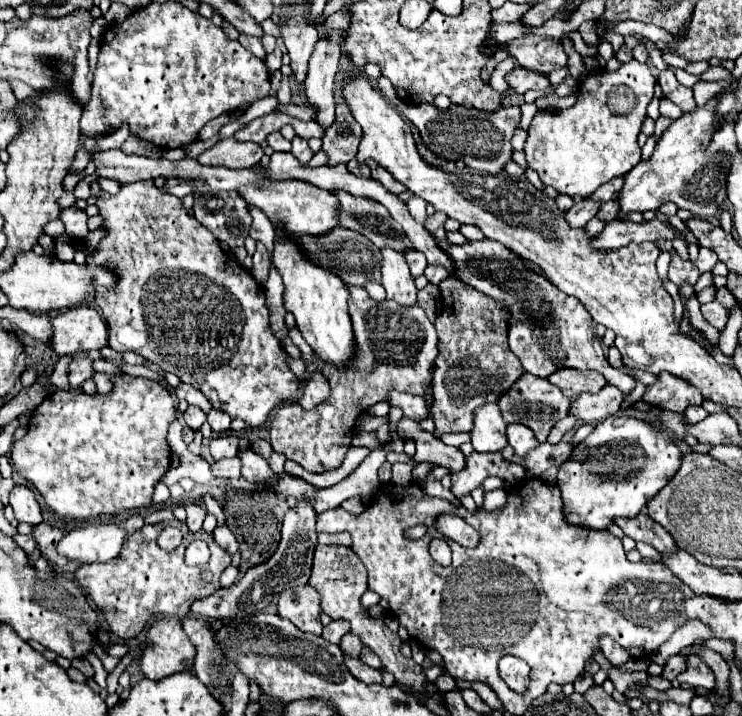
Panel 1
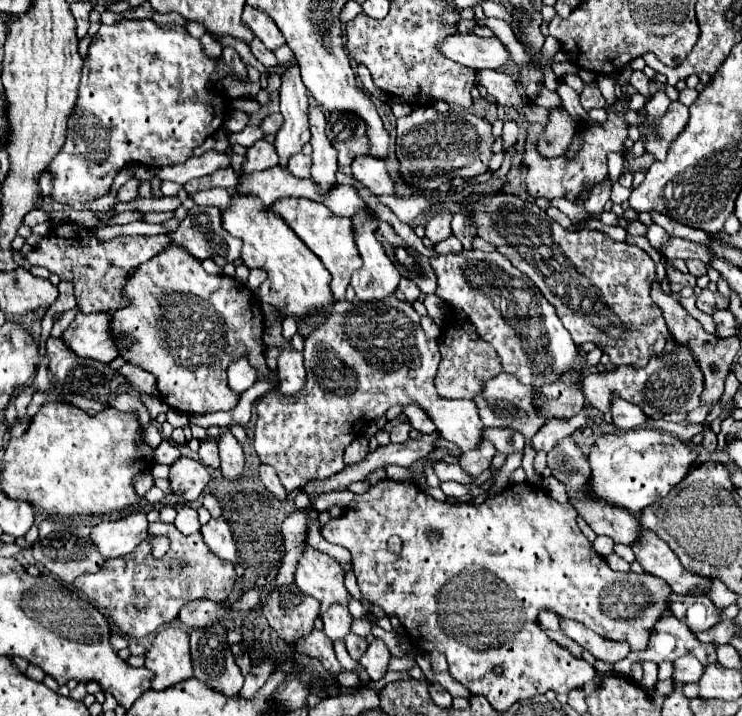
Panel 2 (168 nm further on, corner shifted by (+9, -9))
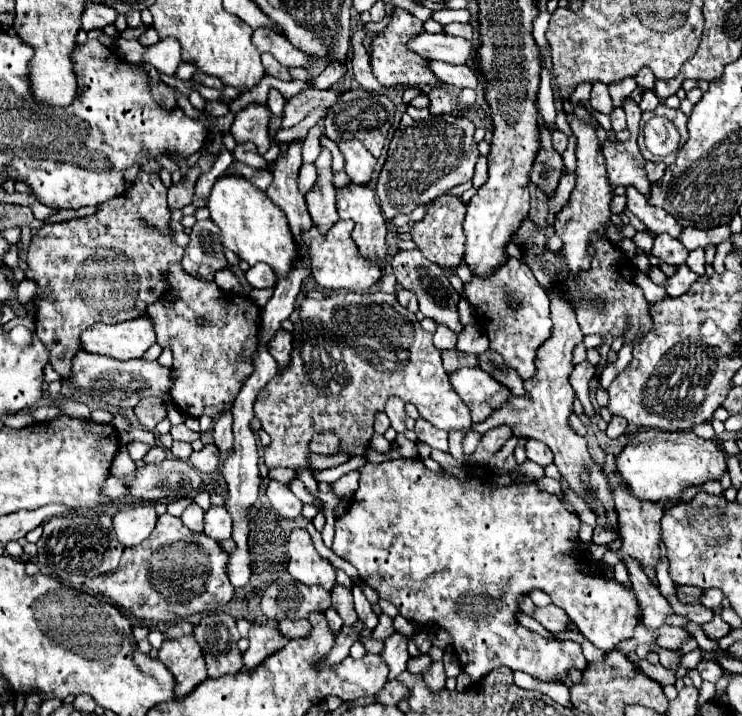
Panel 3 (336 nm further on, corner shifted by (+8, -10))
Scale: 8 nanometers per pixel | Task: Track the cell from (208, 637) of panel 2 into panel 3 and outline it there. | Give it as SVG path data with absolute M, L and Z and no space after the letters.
M214 612L202 618L194 628L194 638L202 648L208 676L236 676L242 670L242 654L236 646L240 634L236 630L236 620L224 612Z

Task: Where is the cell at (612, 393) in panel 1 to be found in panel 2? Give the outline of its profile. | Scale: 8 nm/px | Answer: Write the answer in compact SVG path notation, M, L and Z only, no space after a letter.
M583 409L579 415L575 415L575 417L571 417L571 419L551 419L551 421L547 421L547 423L535 433L535 437L533 437L533 441L531 441L531 447L533 447L535 451L541 451L541 449L543 449L545 453L549 453L559 439L565 439L565 437L573 435L575 431L583 429L587 417L589 417L589 409Z

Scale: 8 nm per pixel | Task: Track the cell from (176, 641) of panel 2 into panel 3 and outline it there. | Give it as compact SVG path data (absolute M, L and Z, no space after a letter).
M194 636L164 640L162 648L158 650L158 660L164 662L164 666L174 674L176 698L188 696L196 684L208 678L204 658Z

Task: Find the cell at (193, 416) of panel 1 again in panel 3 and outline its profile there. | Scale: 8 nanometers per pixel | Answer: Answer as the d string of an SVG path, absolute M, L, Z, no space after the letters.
M178 440L172 444L170 450L172 450L172 454L174 454L176 458L182 458L182 460L188 460L190 454L192 454L192 446L190 446L188 442L178 442Z

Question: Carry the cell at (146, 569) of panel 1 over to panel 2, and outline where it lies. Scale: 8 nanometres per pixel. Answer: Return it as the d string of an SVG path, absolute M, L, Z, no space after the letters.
M155 521L149 525L149 535L169 535L171 547L161 559L151 555L151 543L145 539L133 553L123 555L121 559L107 559L105 567L97 573L85 573L73 583L87 601L113 619L121 633L133 639L143 639L163 625L169 625L177 619L179 609L189 601L211 599L215 603L223 603L233 591L237 577L231 563L217 559L217 555L209 551L201 533L185 537L171 523Z

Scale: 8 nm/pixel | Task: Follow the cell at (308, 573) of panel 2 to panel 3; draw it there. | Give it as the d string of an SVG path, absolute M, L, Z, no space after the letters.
M294 530L288 540L288 572L306 586L322 586L332 590L336 584L336 568L324 560L312 546L306 530Z

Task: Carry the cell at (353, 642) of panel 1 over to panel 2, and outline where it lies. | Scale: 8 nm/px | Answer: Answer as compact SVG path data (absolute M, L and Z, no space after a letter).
M349 633L349 635L345 637L345 645L347 645L347 651L349 651L351 659L359 661L359 657L365 653L365 647L367 647L369 643L367 643L365 637L359 637L359 635L355 635L355 633Z

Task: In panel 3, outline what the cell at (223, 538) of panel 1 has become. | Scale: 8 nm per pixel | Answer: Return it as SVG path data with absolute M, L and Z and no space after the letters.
M212 506L204 514L204 534L216 542L232 538L232 518L226 512L226 508Z

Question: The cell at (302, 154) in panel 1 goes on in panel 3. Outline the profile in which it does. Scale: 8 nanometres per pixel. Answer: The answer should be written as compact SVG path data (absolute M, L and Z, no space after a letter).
M302 164L300 174L298 174L298 188L300 188L300 192L306 194L312 188L314 182L316 182L316 168L314 168L314 164Z

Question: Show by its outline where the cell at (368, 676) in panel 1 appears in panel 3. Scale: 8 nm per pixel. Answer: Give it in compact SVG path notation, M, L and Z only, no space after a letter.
M284 620L284 622L278 622L278 628L288 640L294 640L294 638L306 638L312 626L308 620Z

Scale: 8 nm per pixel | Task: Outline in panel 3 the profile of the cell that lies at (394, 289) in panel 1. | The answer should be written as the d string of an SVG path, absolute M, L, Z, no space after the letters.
M350 184L344 190L338 190L336 194L336 206L338 206L338 216L340 218L352 218L354 220L354 230L352 230L352 240L356 242L360 254L372 262L372 264L384 264L386 254L388 254L388 244L386 244L386 218L382 214L382 208L376 202L376 194L368 186L360 184Z

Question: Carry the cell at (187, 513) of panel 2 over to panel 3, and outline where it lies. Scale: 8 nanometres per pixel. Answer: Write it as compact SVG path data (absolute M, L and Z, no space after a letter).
M192 502L192 504L182 512L180 520L184 522L186 528L190 528L190 530L194 530L194 532L202 532L202 516L204 516L204 510L202 510L198 504Z

